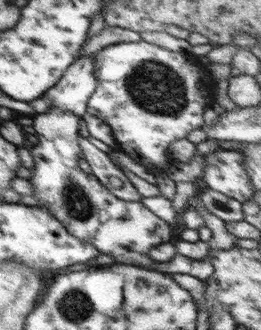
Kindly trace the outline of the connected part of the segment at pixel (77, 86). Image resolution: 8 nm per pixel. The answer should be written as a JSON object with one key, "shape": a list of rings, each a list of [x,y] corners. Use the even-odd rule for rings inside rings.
{"shape":[[[95,53],[78,58],[63,73],[61,80],[55,86],[52,86],[42,95],[49,105],[55,105],[59,109],[69,111],[77,116],[83,116],[86,112],[86,106],[91,94],[97,86],[97,77],[95,77]]]}

